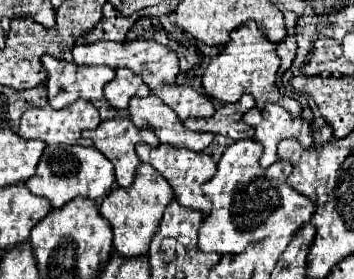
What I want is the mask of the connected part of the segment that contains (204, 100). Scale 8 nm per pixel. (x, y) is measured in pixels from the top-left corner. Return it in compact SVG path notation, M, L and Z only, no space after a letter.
M160 85L152 89L176 115L180 121L186 119L206 119L214 115L214 105L208 97L200 95L192 87L186 85Z

